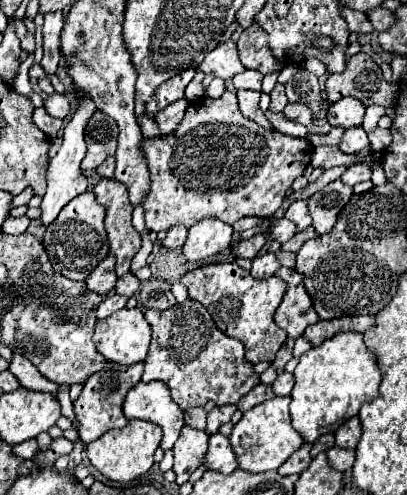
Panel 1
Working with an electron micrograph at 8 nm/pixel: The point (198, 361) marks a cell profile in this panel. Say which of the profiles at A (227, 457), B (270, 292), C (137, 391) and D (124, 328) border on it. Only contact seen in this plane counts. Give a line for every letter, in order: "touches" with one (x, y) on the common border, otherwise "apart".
A: apart
B: touches (221, 330)
C: touches (168, 389)
D: touches (150, 334)

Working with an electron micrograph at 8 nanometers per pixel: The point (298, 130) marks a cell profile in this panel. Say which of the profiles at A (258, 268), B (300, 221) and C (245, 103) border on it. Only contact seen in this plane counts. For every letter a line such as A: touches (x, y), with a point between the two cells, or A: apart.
A: apart
B: apart
C: touches (268, 120)

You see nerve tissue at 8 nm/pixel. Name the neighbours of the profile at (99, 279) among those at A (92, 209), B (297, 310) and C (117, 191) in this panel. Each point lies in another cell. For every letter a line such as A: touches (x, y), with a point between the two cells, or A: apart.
A: touches (95, 267)
B: apart
C: touches (114, 265)

